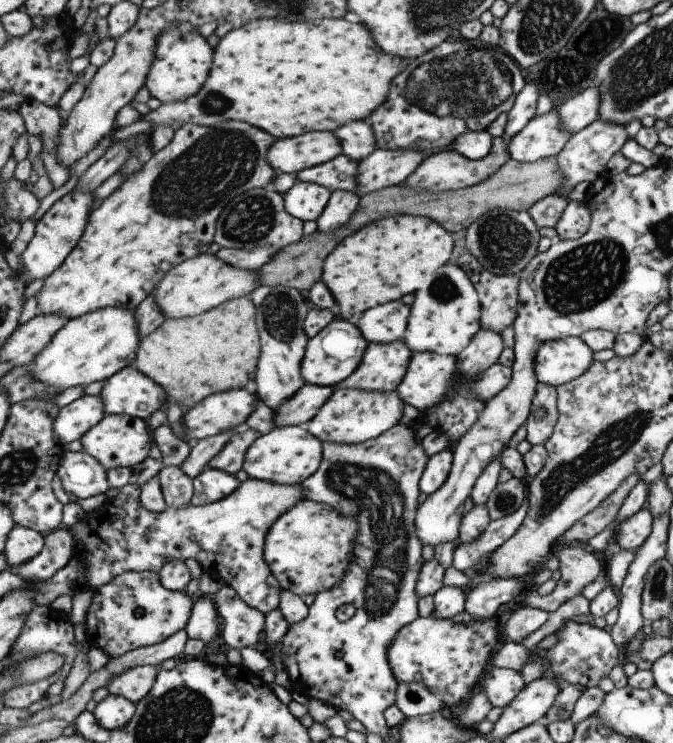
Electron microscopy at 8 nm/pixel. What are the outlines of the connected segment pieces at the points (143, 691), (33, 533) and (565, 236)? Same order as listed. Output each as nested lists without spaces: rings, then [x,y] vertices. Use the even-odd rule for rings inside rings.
[[[138,666],[116,676],[107,689],[111,695],[124,696],[137,704],[152,691],[158,674],[156,666]]]
[[[16,525],[12,534],[8,536],[4,552],[8,568],[16,571],[25,563],[35,559],[44,551],[45,543],[45,535],[37,532],[36,529]]]
[[[570,201],[555,228],[560,240],[573,240],[583,236],[588,230],[591,212],[585,201]]]

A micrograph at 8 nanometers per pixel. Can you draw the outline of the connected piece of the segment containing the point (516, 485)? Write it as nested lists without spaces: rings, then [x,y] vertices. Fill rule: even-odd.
[[[515,476],[504,483],[499,483],[489,497],[487,504],[492,520],[499,520],[517,512],[517,509],[521,508],[524,500],[527,499],[528,490],[528,480]]]

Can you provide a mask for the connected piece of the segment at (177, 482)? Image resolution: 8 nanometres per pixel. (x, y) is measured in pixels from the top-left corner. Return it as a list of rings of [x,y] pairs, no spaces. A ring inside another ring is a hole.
[[[169,465],[158,474],[165,500],[169,507],[187,508],[192,504],[194,480],[181,466]]]

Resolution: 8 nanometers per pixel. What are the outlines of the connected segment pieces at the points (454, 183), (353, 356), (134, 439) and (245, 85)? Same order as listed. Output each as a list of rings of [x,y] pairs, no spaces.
[[[493,137],[491,152],[482,159],[471,160],[457,151],[445,149],[429,157],[419,168],[406,180],[405,184],[412,189],[428,190],[436,193],[456,191],[467,187],[477,186],[497,174],[501,168],[512,159],[508,144],[503,137]]]
[[[341,318],[335,319],[309,341],[302,364],[302,373],[306,382],[324,387],[343,384],[360,367],[369,345],[370,342],[356,324]]]
[[[106,415],[80,440],[83,450],[94,456],[107,470],[137,466],[148,458],[151,452],[151,434],[145,419],[129,415]]]
[[[259,19],[248,22],[245,26],[235,29],[233,28],[228,34],[221,38],[220,45],[214,55],[214,63],[209,80],[206,85],[191,98],[176,103],[162,103],[155,111],[151,111],[146,115],[142,115],[140,120],[148,121],[152,126],[169,125],[173,128],[180,128],[188,124],[200,124],[213,127],[219,123],[228,120],[245,121],[255,125],[257,128],[270,132],[278,139],[287,137],[296,137],[313,131],[333,131],[352,123],[353,121],[369,120],[370,116],[388,99],[393,81],[399,76],[408,65],[403,57],[387,54],[382,48],[379,48],[377,41],[374,39],[373,33],[365,23],[351,23],[340,19],[323,19],[314,21],[303,21],[301,23],[289,23],[277,19]]]

